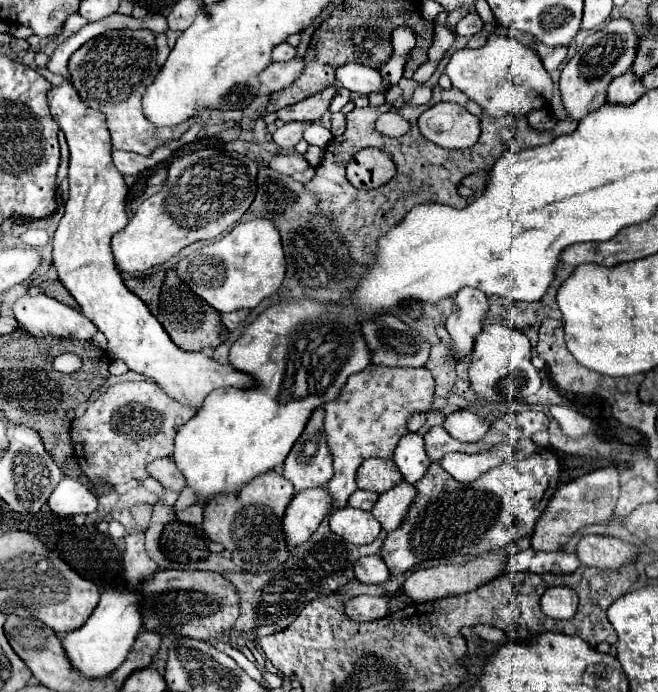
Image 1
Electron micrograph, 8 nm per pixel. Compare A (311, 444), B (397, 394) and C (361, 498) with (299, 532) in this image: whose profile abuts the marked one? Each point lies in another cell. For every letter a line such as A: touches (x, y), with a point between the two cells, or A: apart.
A: touches (310, 488)
B: touches (331, 496)
C: apart

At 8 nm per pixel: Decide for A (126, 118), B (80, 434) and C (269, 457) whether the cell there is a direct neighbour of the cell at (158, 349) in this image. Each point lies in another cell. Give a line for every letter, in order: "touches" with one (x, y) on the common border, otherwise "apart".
A: touches (92, 108)
B: touches (170, 396)
C: touches (232, 387)

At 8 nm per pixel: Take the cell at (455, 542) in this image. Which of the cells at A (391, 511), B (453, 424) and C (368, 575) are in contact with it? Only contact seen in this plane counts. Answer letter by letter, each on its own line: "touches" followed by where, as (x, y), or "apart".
A: touches (407, 511)
B: touches (465, 442)
C: touches (386, 565)

